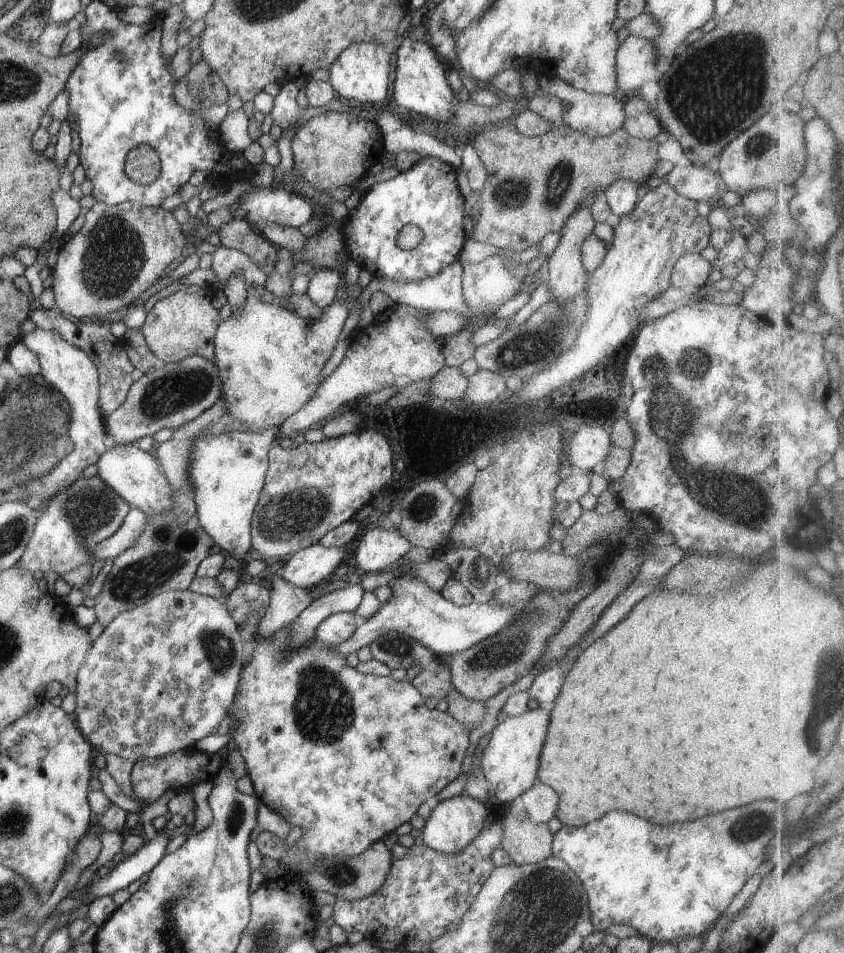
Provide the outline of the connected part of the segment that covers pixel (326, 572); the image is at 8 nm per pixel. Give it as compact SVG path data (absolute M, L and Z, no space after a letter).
M316 543L285 558L277 575L296 588L314 589L329 580L346 560L348 552L344 548L326 548Z

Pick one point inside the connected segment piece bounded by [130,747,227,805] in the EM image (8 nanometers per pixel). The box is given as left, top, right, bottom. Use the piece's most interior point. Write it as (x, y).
(150, 778)

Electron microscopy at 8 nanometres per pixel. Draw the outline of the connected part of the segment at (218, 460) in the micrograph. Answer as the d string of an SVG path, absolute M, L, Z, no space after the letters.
M278 426L264 432L228 432L196 438L192 443L190 480L196 494L196 511L201 528L225 554L251 551L252 518L258 505L270 462L268 452L279 442Z

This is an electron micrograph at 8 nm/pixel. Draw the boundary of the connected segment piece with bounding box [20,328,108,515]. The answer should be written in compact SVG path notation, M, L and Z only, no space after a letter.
M36 328L30 334L22 334L20 341L36 354L40 360L41 376L64 396L70 410L68 446L72 446L72 451L68 450L68 455L64 454L64 458L60 458L60 462L44 476L32 478L22 486L25 495L21 501L26 502L32 508L32 512L41 515L48 508L48 502L52 498L68 490L78 478L83 477L84 469L96 464L100 454L108 450L104 444L105 419L102 418L98 403L100 388L98 370L84 350L68 344L54 330L42 330L42 328Z

